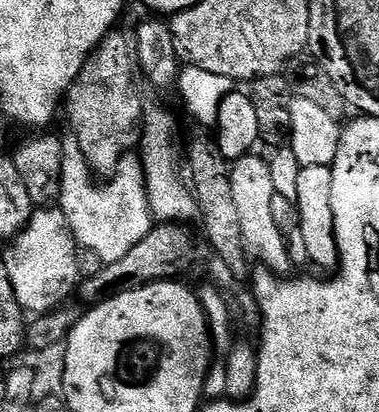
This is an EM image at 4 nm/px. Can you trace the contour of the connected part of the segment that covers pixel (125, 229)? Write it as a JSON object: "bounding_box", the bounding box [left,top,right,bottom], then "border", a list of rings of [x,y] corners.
{"bounding_box":[57,136,152,264],"border":[[[72,136],[62,138],[62,182],[57,205],[68,220],[75,242],[83,250],[96,252],[103,264],[123,259],[152,229],[141,157],[134,152],[125,154],[114,177],[98,181]]]}

